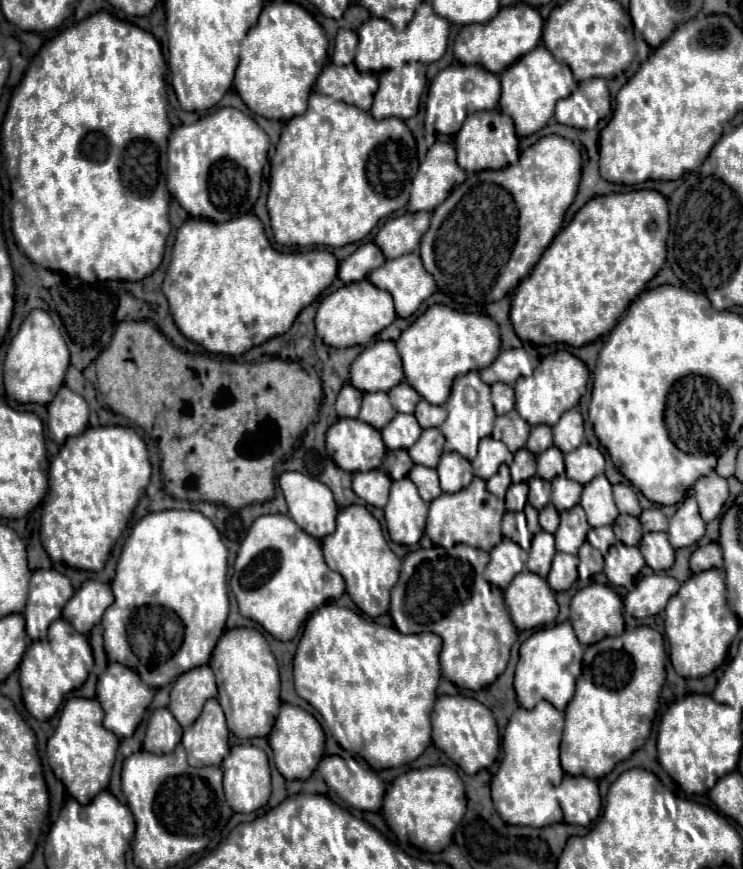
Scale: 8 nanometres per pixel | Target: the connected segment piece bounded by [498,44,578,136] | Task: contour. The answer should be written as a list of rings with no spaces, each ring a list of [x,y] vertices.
[[[538,44],[532,52],[524,54],[518,62],[514,62],[498,76],[502,82],[500,110],[514,120],[518,136],[530,136],[544,128],[546,122],[554,116],[554,104],[560,98],[566,98],[578,86],[570,68],[558,62],[544,44]]]

